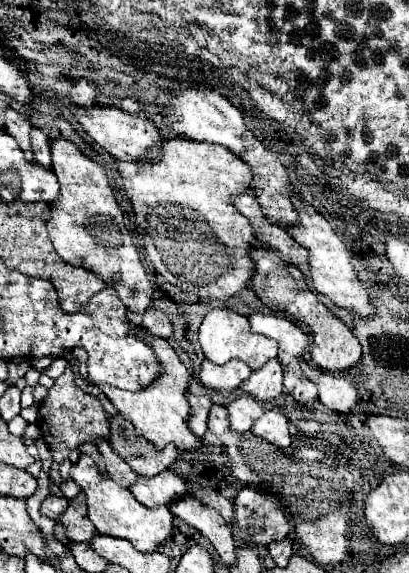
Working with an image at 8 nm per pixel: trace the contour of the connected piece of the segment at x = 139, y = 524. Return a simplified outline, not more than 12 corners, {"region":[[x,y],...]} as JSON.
{"region":[[80,454],[70,478],[100,534],[140,552],[172,534],[172,512],[136,502]]}

